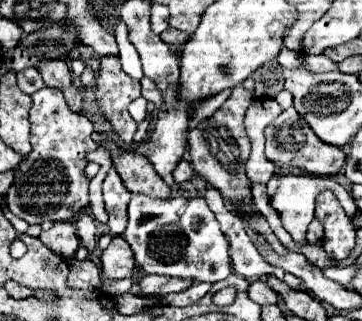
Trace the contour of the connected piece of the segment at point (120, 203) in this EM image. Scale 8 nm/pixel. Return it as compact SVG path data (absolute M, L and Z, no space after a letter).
M110 169L104 183L102 183L102 193L104 193L104 203L106 203L106 211L108 211L108 227L112 235L122 235L122 231L126 229L126 207L130 201L130 191L126 191L126 187L122 187L122 181L118 179L116 171Z

